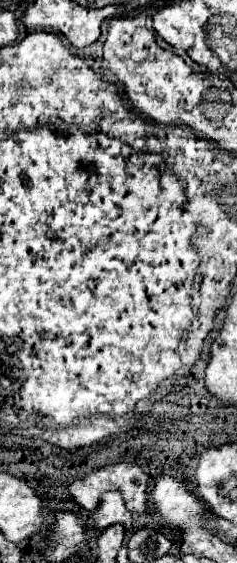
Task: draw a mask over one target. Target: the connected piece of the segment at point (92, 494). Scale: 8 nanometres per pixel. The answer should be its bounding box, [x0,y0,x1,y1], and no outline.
[69,463,149,513]

